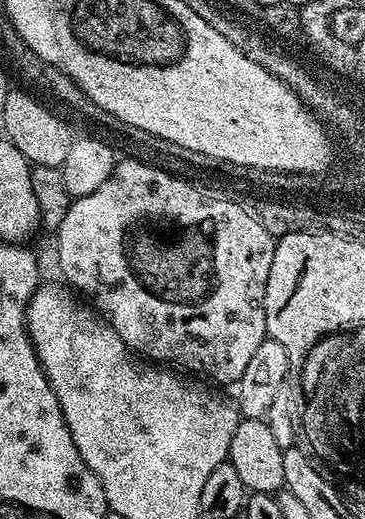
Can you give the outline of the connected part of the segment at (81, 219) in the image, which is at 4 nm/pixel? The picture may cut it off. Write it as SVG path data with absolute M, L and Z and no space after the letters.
M119 159L104 186L96 186L92 194L71 199L70 209L68 214L64 214L64 222L60 222L56 239L58 239L58 268L66 275L65 283L81 293L101 313L106 323L114 327L116 334L120 334L120 338L133 352L151 362L157 362L162 366L173 366L190 374L203 372L207 376L205 377L207 381L219 380L222 384L228 383L229 380L230 383L237 382L244 374L252 354L256 354L260 342L268 339L264 318L264 294L268 286L268 270L272 270L275 237L271 236L268 230L264 230L262 223L253 214L238 204L206 197L197 183L171 176L162 169L138 160Z

